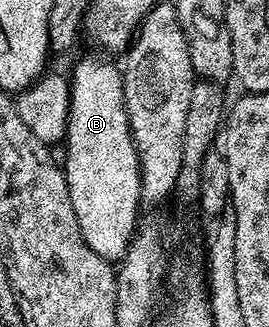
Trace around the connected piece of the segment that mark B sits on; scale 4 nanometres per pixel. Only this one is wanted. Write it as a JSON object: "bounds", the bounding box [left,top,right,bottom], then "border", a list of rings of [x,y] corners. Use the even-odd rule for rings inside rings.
{"bounds":[63,56,142,264],"border":[[[97,56],[101,58],[81,58],[77,62],[77,67],[74,68],[73,74],[71,73],[71,85],[69,88],[69,124],[65,127],[65,136],[63,139],[64,145],[69,145],[65,150],[65,162],[63,158],[63,169],[65,172],[65,179],[69,185],[71,192],[71,205],[75,208],[75,216],[79,220],[79,228],[83,232],[83,240],[87,240],[87,244],[95,252],[99,252],[99,256],[103,256],[103,260],[117,264],[124,259],[125,254],[129,250],[129,244],[133,240],[137,226],[137,210],[142,209],[141,204],[141,165],[139,164],[139,156],[137,149],[133,143],[131,136],[131,124],[127,116],[127,108],[125,107],[125,79],[122,71],[105,56]]]}

